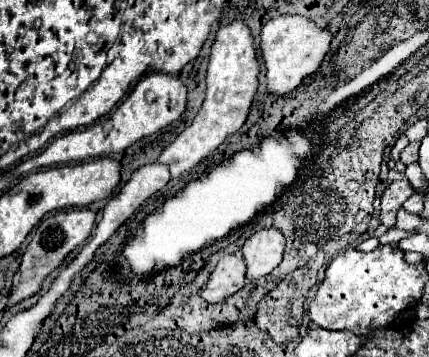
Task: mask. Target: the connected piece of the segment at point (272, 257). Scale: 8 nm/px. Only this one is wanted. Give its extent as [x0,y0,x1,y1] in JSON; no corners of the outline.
[242,228,284,280]

